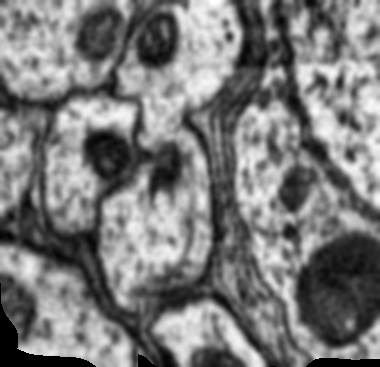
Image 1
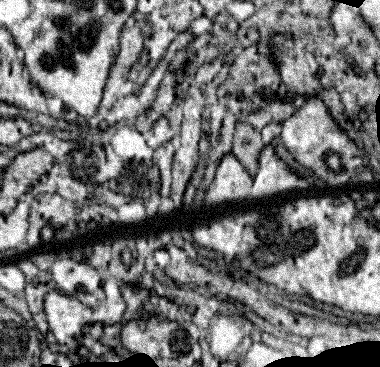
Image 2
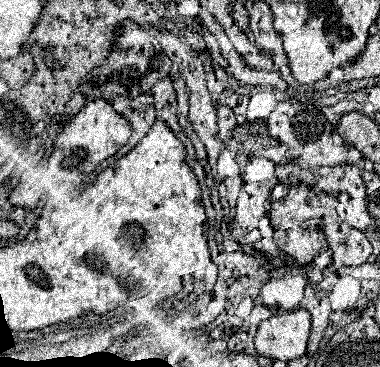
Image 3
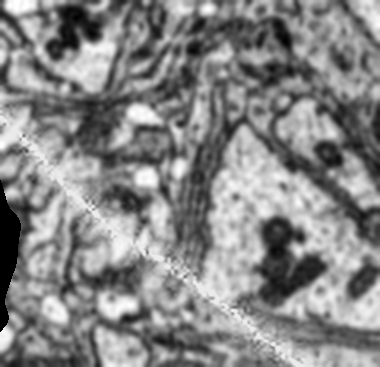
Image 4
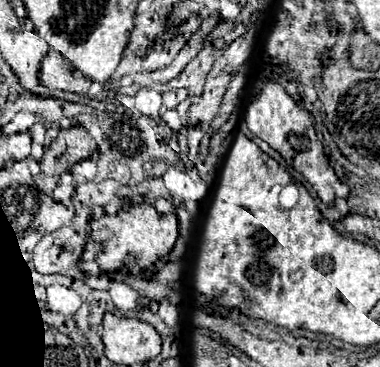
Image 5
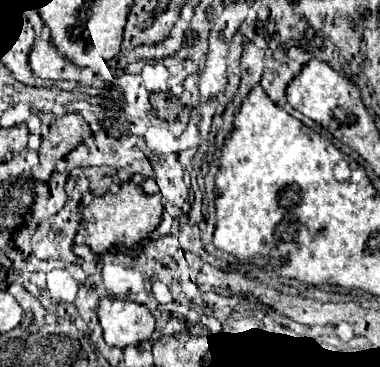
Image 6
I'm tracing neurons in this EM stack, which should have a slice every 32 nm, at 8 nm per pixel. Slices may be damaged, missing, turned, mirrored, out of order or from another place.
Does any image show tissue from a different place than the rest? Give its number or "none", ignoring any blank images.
1

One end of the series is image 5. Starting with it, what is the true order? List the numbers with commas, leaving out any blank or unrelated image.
5, 6, 3, 4, 2

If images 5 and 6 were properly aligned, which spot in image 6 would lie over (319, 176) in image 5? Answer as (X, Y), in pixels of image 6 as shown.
(374, 149)

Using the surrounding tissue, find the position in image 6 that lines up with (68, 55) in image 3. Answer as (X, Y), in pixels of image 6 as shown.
(341, 13)

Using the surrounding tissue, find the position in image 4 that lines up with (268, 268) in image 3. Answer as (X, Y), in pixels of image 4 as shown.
(131, 279)

